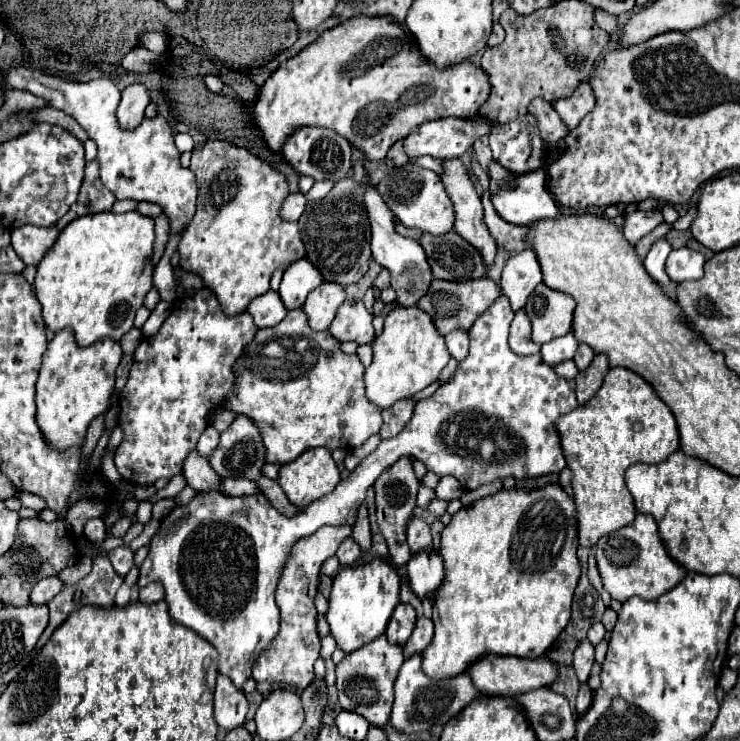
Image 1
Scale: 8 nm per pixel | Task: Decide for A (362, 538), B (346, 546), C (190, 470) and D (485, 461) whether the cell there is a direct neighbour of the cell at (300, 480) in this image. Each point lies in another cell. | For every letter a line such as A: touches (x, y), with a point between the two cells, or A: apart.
A: apart
B: apart
C: apart
D: touches (323, 495)

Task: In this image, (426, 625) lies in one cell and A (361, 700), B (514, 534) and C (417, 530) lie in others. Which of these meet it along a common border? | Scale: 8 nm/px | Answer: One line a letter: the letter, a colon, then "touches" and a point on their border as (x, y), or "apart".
A: touches (403, 652)
B: touches (432, 637)
C: apart

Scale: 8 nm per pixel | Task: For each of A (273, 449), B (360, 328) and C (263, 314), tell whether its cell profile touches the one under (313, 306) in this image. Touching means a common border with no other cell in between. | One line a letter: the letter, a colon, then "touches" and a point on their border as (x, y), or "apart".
A: touches (310, 324)
B: touches (335, 314)
C: apart

